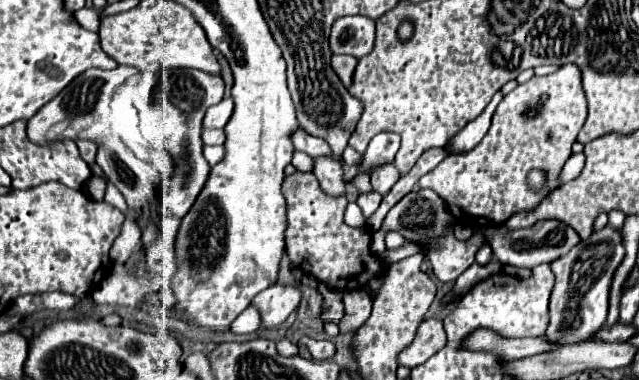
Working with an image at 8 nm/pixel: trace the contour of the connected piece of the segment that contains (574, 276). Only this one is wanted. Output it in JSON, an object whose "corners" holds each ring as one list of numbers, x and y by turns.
{"corners":[[605,226,603,230,593,232,587,240,581,240,571,248,567,256,561,256,551,262,551,270,555,274,555,288,551,292,549,302,549,326,545,336,549,342,557,342,557,346,571,346,591,340,597,330,601,330,607,318,607,298,609,284,615,268,623,260,623,246,619,230]]}

